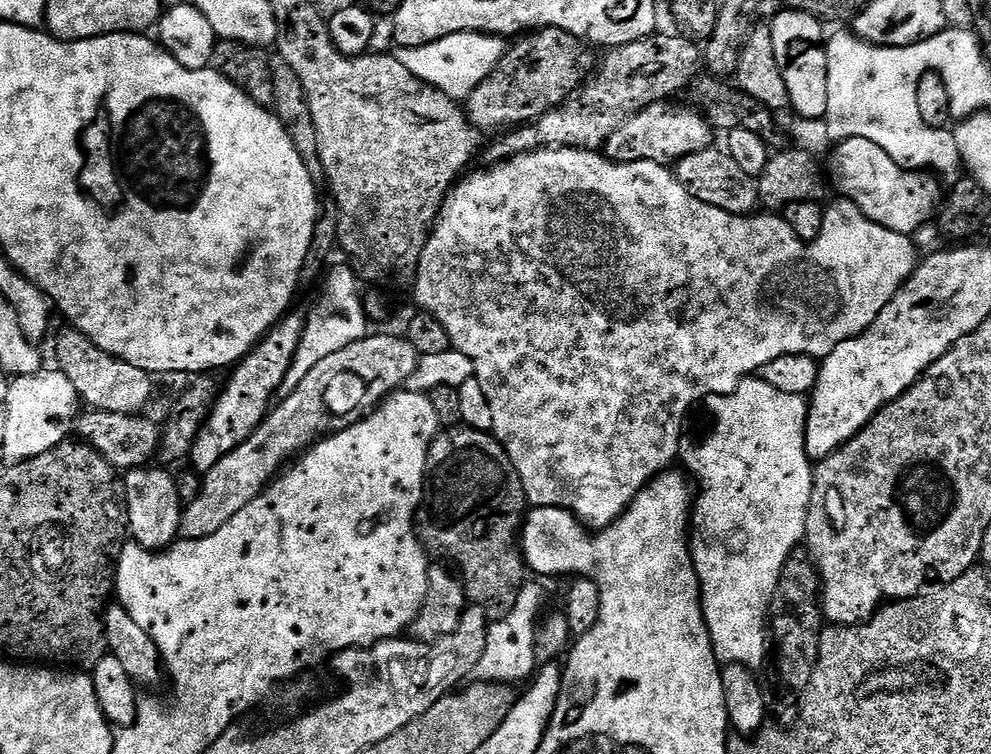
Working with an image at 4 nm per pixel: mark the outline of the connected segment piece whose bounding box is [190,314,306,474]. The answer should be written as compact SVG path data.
M292 315L281 319L280 323L231 369L232 377L224 389L219 389L216 404L192 447L190 464L197 468L197 473L205 474L213 470L222 458L238 450L260 429L261 422L268 416L304 337L305 317Z

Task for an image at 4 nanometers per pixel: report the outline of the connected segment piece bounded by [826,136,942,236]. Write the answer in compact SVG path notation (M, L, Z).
M852 136L839 141L834 147L826 165L831 185L833 182L841 191L840 194L853 201L871 221L901 236L912 236L931 217L935 217L942 192L940 196L937 182L930 177L933 175L898 166L880 146L868 138Z

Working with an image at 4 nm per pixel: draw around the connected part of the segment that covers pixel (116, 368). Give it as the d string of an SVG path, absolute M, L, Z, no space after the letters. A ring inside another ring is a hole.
M65 327L65 332L56 340L55 367L66 378L70 378L70 386L74 386L76 395L92 412L109 412L111 416L135 417L152 400L152 380L149 373L138 370L138 366L130 366L130 362L120 360L117 356L106 354L86 334L77 328Z

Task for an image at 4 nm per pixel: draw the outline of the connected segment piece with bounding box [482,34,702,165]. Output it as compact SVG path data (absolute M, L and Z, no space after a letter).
M653 34L645 40L611 49L605 55L608 57L599 61L592 75L565 104L550 109L535 122L509 131L504 134L509 136L502 137L497 144L489 143L483 149L483 159L488 159L487 163L494 165L508 160L511 156L535 152L537 148L603 149L610 134L614 134L614 130L618 130L622 122L646 110L651 104L667 101L683 88L685 91L692 81L697 79L701 71L699 68L702 68L701 49L686 37L677 34L660 35Z

